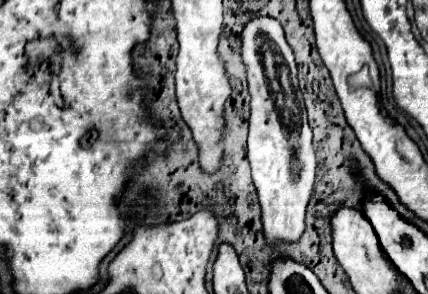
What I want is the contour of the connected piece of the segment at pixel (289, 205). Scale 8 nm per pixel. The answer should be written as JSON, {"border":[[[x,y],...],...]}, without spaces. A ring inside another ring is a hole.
{"border":[[[268,16],[248,22],[240,40],[242,60],[248,68],[248,90],[252,96],[248,160],[262,208],[262,234],[268,246],[274,246],[276,242],[294,244],[306,228],[306,206],[310,202],[316,176],[312,130],[308,126],[302,92],[298,88],[294,54],[284,38],[280,22]]]}

